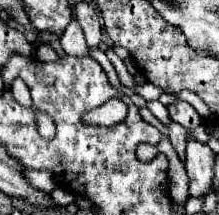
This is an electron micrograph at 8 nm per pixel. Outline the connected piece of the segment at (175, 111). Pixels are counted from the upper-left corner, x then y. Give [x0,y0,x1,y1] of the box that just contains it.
[168,102,202,128]

